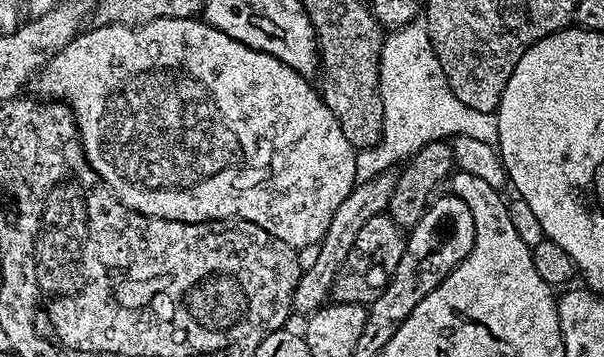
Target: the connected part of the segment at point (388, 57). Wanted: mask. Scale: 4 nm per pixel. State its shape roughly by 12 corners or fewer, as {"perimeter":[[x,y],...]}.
{"perimeter":[[421,21],[383,37],[382,139],[358,182],[455,134],[497,143],[456,100]]}

